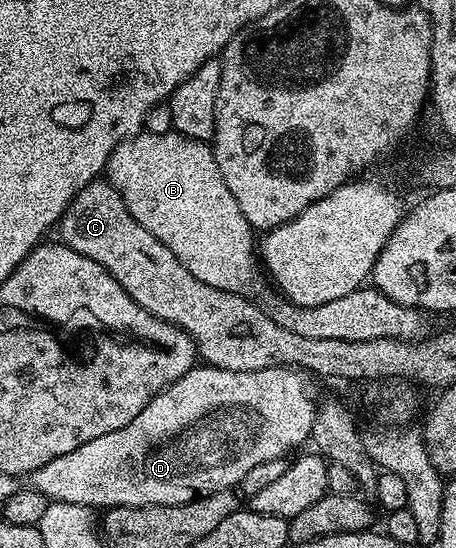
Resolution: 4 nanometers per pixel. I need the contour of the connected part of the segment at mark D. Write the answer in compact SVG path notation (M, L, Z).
M195 366L184 374L172 386L168 386L128 426L120 426L120 430L112 430L112 434L100 434L100 438L92 438L92 442L84 442L84 446L76 446L72 454L60 454L60 458L54 458L40 470L31 472L28 477L29 487L33 491L44 494L47 500L59 504L79 504L85 508L95 510L109 510L111 508L135 508L136 506L148 506L149 504L187 504L196 499L197 496L207 496L213 492L219 492L225 488L234 488L241 485L244 474L260 466L260 462L269 460L281 460L289 457L293 448L298 448L302 443L310 440L310 432L314 426L314 413L316 411L316 400L310 397L310 388L306 385L307 377L301 371L289 368L265 368L255 372L237 372L236 370L220 370L209 366Z

